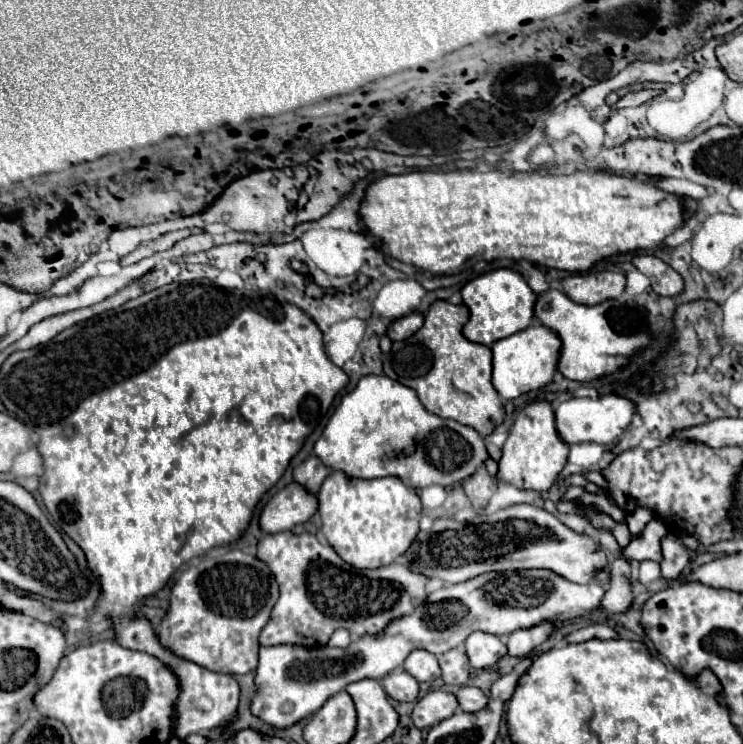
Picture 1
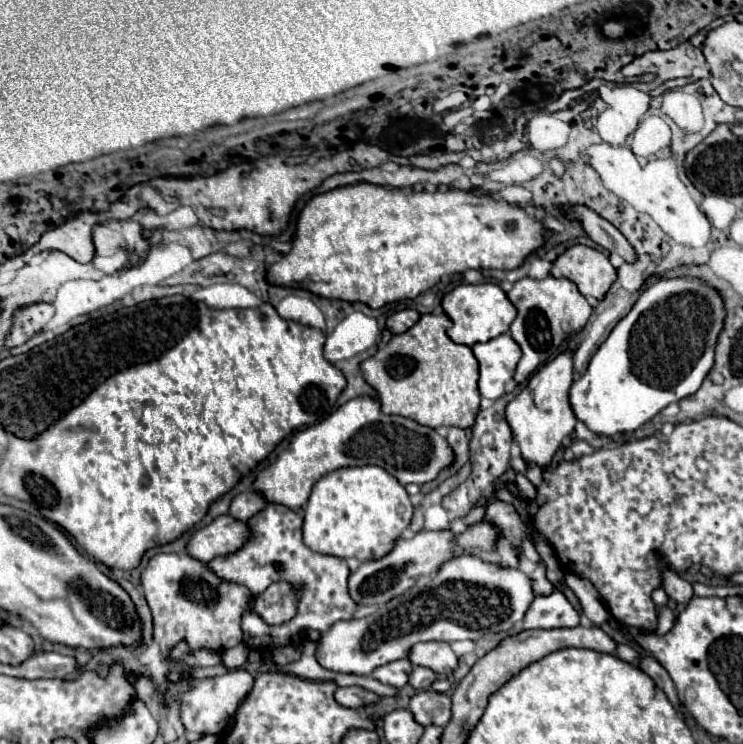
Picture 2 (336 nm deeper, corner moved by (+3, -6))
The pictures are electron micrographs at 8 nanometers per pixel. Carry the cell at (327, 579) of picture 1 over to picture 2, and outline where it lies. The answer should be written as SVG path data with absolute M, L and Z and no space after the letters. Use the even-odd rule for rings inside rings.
M268 503L266 509L258 511L250 521L246 521L250 531L250 541L242 545L232 555L214 557L214 561L208 563L208 569L222 577L224 581L234 581L238 585L246 585L252 595L260 595L266 585L274 581L306 581L306 599L302 599L302 609L296 613L292 623L282 625L268 625L262 623L258 613L246 611L242 615L242 631L248 639L248 647L280 647L280 641L292 641L302 633L302 629L316 629L326 631L336 621L350 619L354 609L358 607L350 595L348 595L348 583L346 577L350 575L350 569L344 559L340 557L328 557L320 555L312 549L308 549L302 543L302 517L296 515L292 509L276 503Z

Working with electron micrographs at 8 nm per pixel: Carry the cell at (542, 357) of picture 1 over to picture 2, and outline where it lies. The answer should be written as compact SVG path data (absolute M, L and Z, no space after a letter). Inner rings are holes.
M498 335L486 343L472 347L474 357L478 359L478 389L486 399L498 399L504 395L504 385L512 381L516 363L522 355L518 343L508 335Z

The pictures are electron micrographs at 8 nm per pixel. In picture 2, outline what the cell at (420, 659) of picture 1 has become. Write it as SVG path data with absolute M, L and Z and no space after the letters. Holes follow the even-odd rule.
M398 659L392 663L386 663L378 669L372 671L372 677L378 679L380 683L392 685L392 687L404 687L408 683L408 675L412 671L412 663L408 659Z

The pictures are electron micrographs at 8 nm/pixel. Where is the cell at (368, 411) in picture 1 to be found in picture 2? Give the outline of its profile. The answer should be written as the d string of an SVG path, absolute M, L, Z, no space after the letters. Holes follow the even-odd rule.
M356 397L338 407L328 419L320 421L320 425L316 423L296 431L288 449L276 457L274 465L270 463L256 473L252 491L260 493L268 503L280 503L298 511L308 501L314 483L334 469L380 465L402 485L424 485L436 479L438 473L452 463L452 459L452 449L434 429L422 427L406 417L384 415L380 403L372 397Z

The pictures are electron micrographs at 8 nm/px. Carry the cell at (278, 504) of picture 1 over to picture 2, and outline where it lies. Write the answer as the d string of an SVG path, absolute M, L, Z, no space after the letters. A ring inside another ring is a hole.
M220 515L210 525L192 533L186 553L202 563L208 563L218 555L230 555L238 551L248 539L250 535L246 523L234 521L230 515Z

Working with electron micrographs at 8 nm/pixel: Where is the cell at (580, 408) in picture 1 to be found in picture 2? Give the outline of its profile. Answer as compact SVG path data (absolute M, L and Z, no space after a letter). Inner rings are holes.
M696 277L654 281L592 355L586 373L572 383L574 415L598 435L636 431L666 405L700 389L714 365L714 349L724 321L726 307L718 289Z

